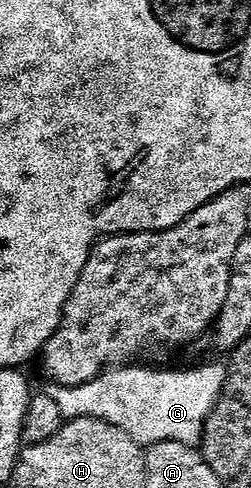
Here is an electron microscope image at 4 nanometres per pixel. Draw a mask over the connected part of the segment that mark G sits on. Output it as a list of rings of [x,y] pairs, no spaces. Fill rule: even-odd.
[[[223,363],[204,364],[185,372],[159,372],[156,368],[117,366],[109,368],[96,379],[82,386],[62,387],[51,383],[46,395],[58,403],[66,420],[79,417],[98,418],[118,426],[142,446],[158,442],[182,442],[193,446],[204,439],[204,427],[209,414],[224,393],[228,370]]]

